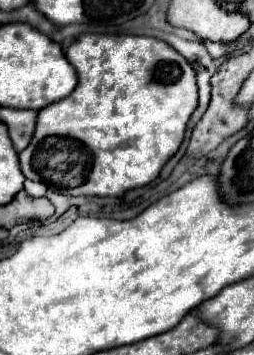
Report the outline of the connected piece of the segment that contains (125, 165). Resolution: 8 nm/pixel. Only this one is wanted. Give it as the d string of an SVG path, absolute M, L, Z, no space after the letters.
M84 33L84 35L80 35L74 41L74 45L70 45L66 49L66 59L76 69L78 85L64 101L56 101L56 103L52 103L52 105L38 111L34 137L32 137L30 145L24 149L24 153L20 153L20 165L22 165L24 177L30 179L30 181L40 181L46 187L60 187L62 195L94 195L94 197L122 197L130 189L152 183L160 175L166 161L178 153L178 149L180 149L180 145L184 141L188 121L190 121L192 113L198 107L196 71L192 69L192 65L180 53L176 53L176 49L172 49L168 43L164 43L160 39L136 37L136 35L100 35L100 33Z

